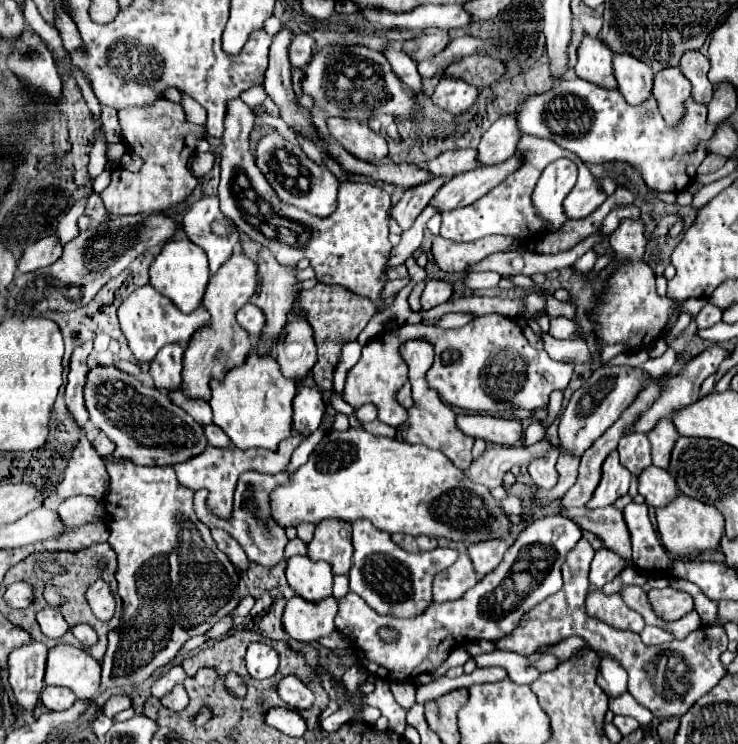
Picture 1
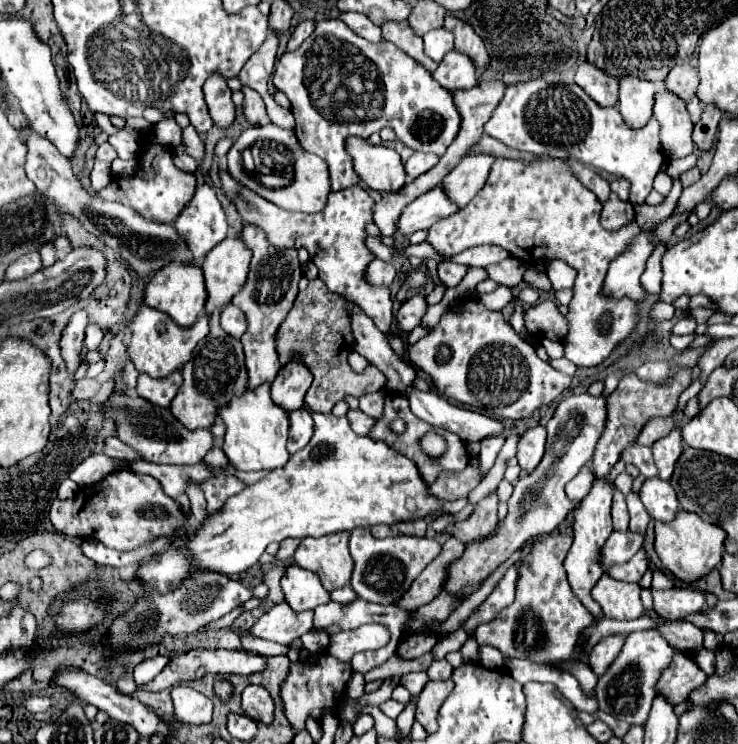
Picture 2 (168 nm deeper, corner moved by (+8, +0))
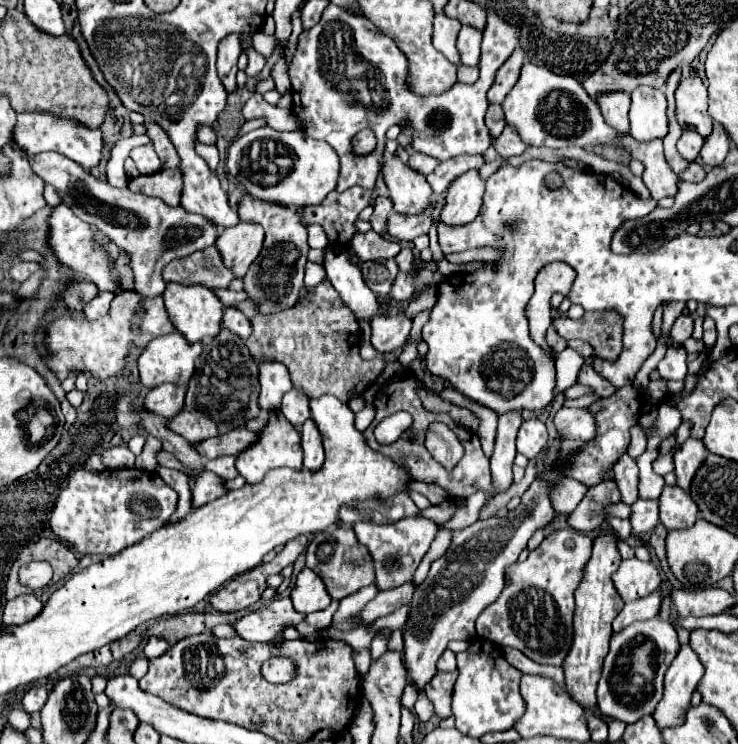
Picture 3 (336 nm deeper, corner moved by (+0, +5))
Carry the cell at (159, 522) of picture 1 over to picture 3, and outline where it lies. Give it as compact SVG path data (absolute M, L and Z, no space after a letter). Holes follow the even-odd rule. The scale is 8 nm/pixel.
M80 469L70 475L68 485L60 493L50 517L50 527L78 557L84 554L115 555L160 529L176 511L176 501L176 491L156 473L138 475L138 469L88 473Z

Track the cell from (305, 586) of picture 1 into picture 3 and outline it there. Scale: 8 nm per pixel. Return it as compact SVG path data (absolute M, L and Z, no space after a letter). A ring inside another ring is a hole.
M304 567L298 573L296 585L294 585L290 597L292 597L292 603L294 603L296 611L300 611L304 615L326 609L332 601L328 591L324 591L324 581L308 567Z

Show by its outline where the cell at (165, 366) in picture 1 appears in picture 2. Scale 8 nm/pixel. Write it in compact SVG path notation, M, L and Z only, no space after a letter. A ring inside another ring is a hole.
M174 372L174 376L164 378L164 380L152 380L152 378L140 374L136 392L154 406L170 408L170 402L176 396L180 386L182 386L182 374L180 372Z

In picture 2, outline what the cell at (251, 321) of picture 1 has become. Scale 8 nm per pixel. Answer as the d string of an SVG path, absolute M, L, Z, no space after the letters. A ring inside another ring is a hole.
M228 304L222 314L220 314L220 326L224 328L224 332L228 332L234 338L240 338L244 334L244 312L240 312L240 308L236 308L234 304Z

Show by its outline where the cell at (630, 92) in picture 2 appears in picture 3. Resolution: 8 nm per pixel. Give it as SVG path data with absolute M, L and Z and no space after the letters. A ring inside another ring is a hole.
M636 87L630 107L630 135L638 141L664 137L668 131L666 97L656 87Z

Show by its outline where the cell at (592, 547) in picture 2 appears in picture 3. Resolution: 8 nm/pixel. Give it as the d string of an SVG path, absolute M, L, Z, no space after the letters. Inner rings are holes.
M600 531L594 539L592 557L584 567L584 579L576 589L576 613L574 613L574 643L570 653L564 659L564 675L566 675L566 691L572 695L576 703L584 709L592 709L596 705L596 685L602 673L604 655L608 653L608 643L612 637L612 621L622 611L624 603L612 585L612 573L620 565L618 553L618 537L614 531Z

